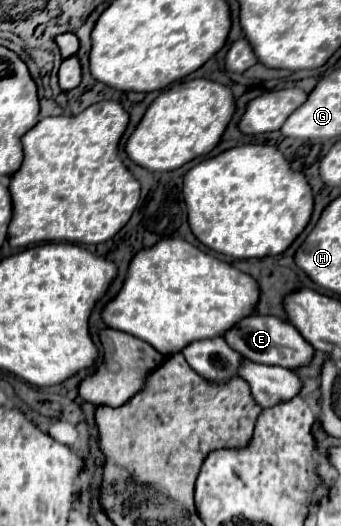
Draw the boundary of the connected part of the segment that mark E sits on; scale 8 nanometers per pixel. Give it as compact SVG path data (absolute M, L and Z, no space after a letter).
M253 314L249 318L243 318L235 328L231 328L225 334L225 340L229 342L231 348L235 348L247 360L257 362L257 364L271 364L271 366L283 366L283 368L297 370L301 366L309 366L315 356L315 348L309 346L305 338L301 338L301 332L291 322L283 322L275 316Z

